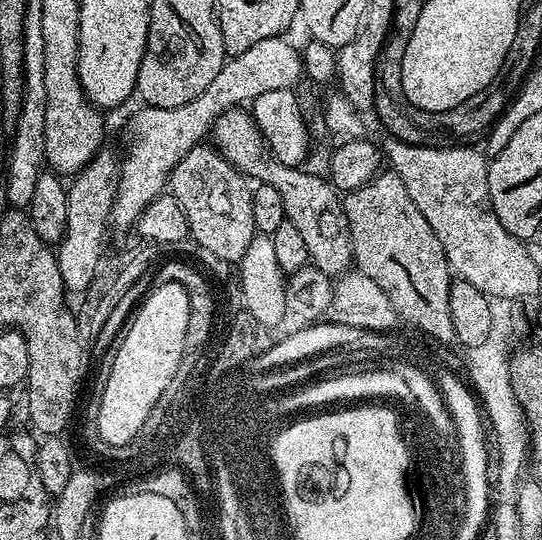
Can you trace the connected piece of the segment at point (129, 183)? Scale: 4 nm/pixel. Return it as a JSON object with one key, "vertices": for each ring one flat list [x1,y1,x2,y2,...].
{"vertices":[[273,36,264,38,264,42,256,42,256,46,248,46,248,50,240,54,230,56,220,74,212,78,208,90,192,98,192,102,175,108,139,107,139,112,131,118,126,128,130,137,126,140,126,157,123,155,118,165,118,188,114,191,114,205,110,211,113,227,135,227,144,206,167,191,170,175,180,158,203,143,216,118,232,107,249,105,260,98,260,94,268,94,268,90,293,89,303,76,299,49,294,49,286,38]]}

